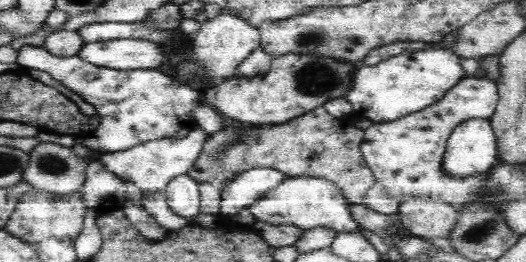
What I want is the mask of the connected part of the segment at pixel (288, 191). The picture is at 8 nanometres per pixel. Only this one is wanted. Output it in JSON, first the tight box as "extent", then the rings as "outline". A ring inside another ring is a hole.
{"extent":[252,176,358,232],"outline":[[[289,176],[257,204],[252,211],[260,221],[271,225],[294,225],[302,230],[328,226],[340,232],[358,232],[358,224],[348,212],[348,204],[336,184],[314,176]]]}

